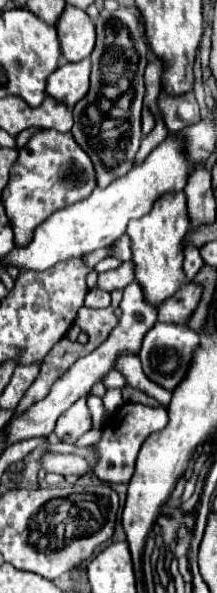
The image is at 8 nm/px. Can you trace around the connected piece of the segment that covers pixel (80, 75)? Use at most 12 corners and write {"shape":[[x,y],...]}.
{"shape":[[90,58],[62,64],[46,92],[74,108],[90,88]]}

